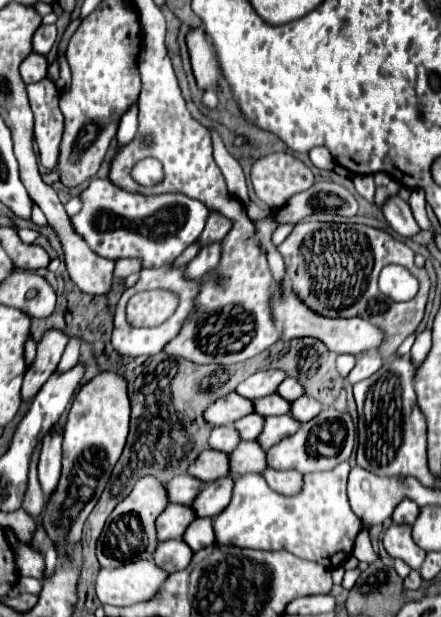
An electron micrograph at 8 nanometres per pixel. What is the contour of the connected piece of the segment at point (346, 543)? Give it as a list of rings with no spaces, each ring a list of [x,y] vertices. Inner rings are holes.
[[[339,463],[331,471],[305,475],[305,487],[295,497],[275,493],[259,473],[239,477],[229,507],[213,519],[215,541],[227,543],[229,547],[289,551],[295,557],[321,563],[327,569],[343,565],[361,531],[361,521],[351,511],[345,491],[349,469],[349,463]]]

